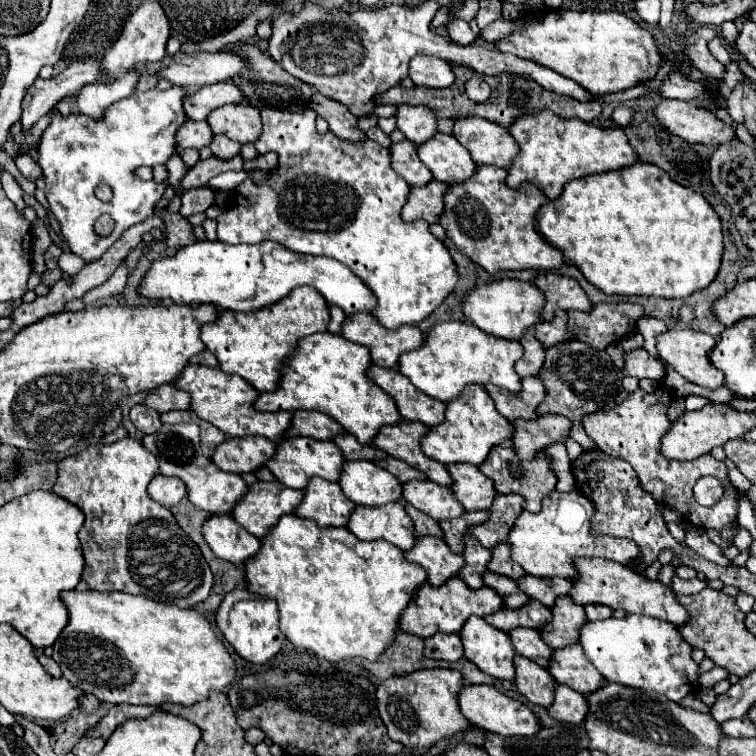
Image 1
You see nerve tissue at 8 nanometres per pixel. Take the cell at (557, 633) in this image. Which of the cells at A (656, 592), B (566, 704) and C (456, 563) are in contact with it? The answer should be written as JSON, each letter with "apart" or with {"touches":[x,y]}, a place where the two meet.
{"A":{"touches":[575,601]},"B":"apart","C":"apart"}

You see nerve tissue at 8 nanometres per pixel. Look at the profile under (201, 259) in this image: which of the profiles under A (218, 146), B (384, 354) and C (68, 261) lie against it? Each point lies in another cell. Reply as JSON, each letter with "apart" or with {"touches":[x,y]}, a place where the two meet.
{"A":"apart","B":{"touches":[359,312]},"C":"apart"}

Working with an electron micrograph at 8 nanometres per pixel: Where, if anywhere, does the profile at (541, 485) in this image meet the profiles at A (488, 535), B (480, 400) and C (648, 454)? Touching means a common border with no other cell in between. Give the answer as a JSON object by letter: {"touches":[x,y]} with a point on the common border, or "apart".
{"A":{"touches":[517,494]},"B":{"touches":[490,452]},"C":"apart"}

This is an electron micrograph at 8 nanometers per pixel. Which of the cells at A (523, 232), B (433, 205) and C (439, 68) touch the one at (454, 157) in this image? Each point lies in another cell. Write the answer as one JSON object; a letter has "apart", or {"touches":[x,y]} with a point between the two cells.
{"A":{"touches":[467,179]},"B":{"touches":[442,181]},"C":"apart"}

